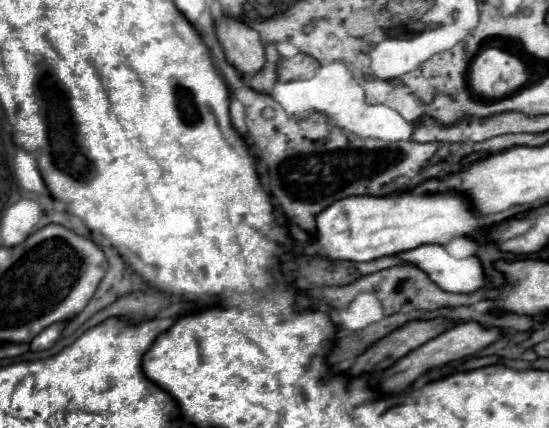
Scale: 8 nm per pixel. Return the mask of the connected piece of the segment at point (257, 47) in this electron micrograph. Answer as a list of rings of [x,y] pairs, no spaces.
[[[222,16],[216,22],[216,36],[226,60],[242,74],[256,72],[264,66],[264,46],[254,28],[248,28],[240,20]]]

